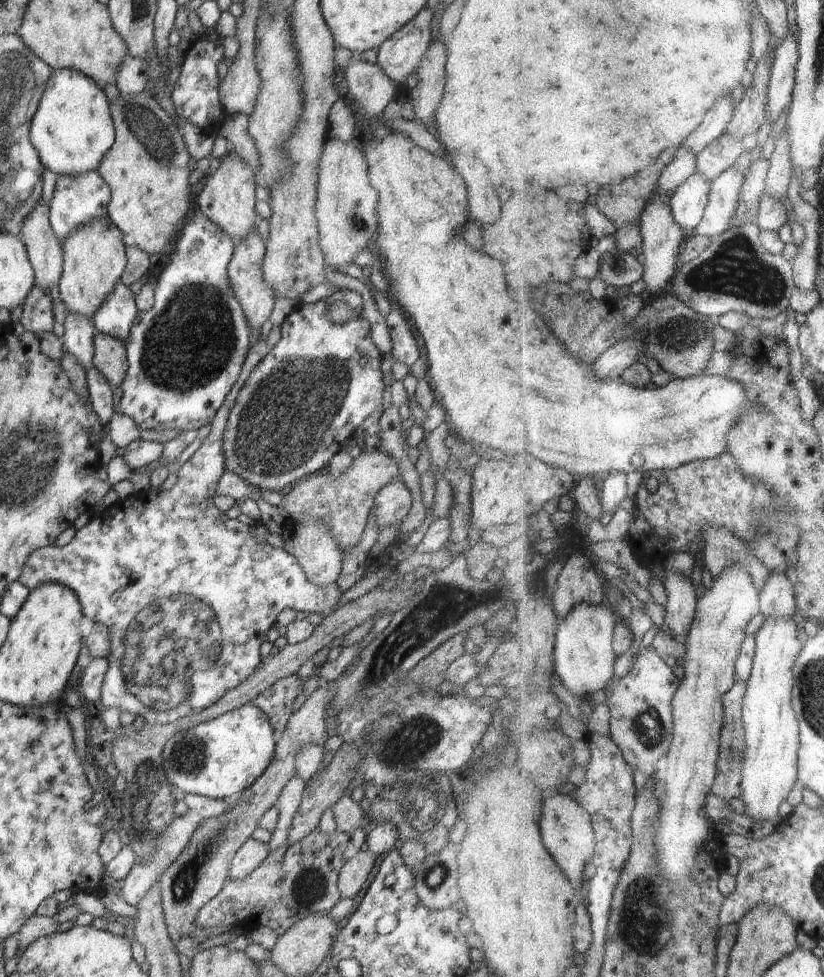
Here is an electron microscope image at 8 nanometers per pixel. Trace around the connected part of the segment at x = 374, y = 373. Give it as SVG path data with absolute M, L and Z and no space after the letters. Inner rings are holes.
M340 289L328 297L324 297L315 303L300 303L292 310L292 312L284 319L281 324L281 338L279 343L273 346L273 349L266 354L266 356L252 369L246 384L240 389L235 400L235 405L230 409L228 420L223 432L223 455L227 470L237 474L243 478L248 484L253 487L258 487L262 492L277 491L290 486L292 482L296 483L308 475L314 475L315 472L323 472L326 469L329 460L340 450L345 449L348 441L353 438L356 430L362 429L364 438L374 435L380 438L381 428L379 425L379 418L383 413L385 403L382 401L382 393L384 384L382 383L382 372L380 364L382 362L383 354L380 349L374 345L370 333L370 323L361 317L362 312L362 295L358 291L351 291L349 289ZM336 301L344 301L357 314L354 319L341 325L335 325L330 322L327 317L327 310L329 306Z

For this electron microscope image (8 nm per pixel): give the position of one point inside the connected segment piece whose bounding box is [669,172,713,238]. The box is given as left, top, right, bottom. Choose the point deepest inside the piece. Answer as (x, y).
(690, 202)

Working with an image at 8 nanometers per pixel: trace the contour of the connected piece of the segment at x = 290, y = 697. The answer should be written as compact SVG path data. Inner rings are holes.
M297 675L287 676L249 702L264 712L277 736L282 734L292 716L292 702L302 694L303 683Z

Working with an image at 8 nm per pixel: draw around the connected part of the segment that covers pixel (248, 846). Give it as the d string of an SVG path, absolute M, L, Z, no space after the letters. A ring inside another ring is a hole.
M259 835L250 837L243 842L234 855L230 865L229 876L233 879L243 879L248 876L269 854L269 843Z

